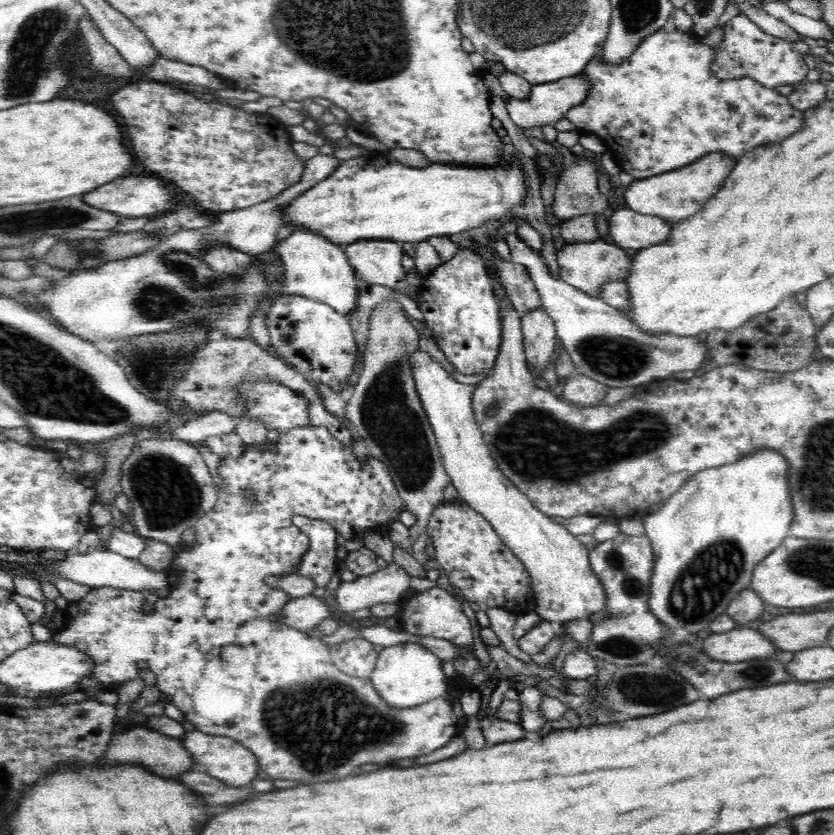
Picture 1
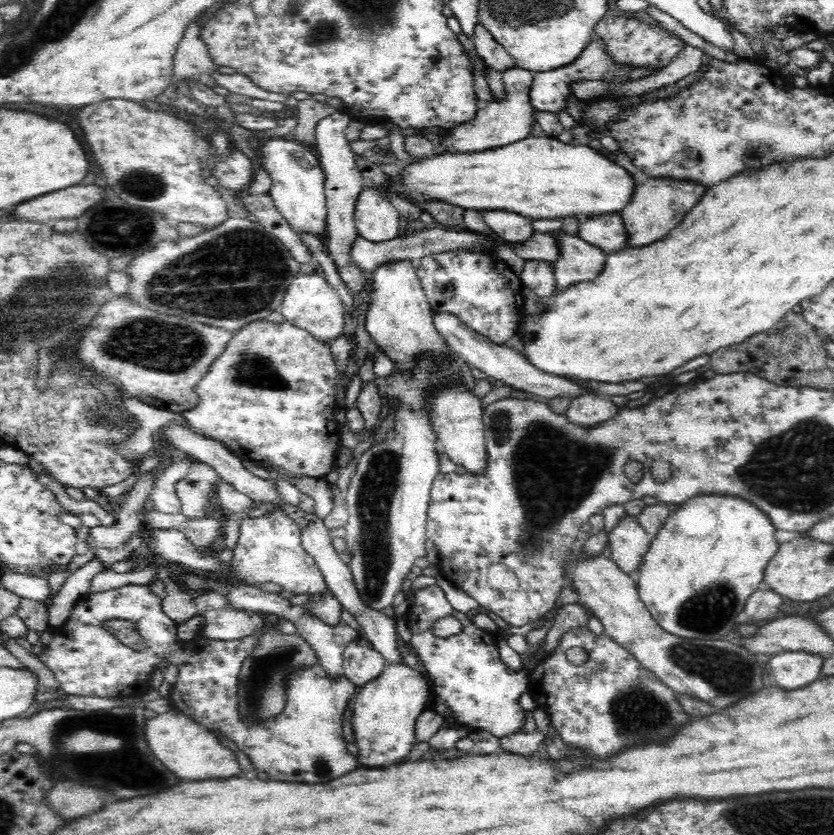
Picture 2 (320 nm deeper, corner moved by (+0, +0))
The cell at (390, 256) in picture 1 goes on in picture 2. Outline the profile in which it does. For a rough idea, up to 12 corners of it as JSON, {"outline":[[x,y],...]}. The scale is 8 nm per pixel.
{"outline":[[364,187],[354,218],[366,240],[399,236],[398,210],[378,187]]}

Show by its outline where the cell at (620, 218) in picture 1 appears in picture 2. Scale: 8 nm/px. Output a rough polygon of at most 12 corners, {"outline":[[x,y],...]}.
{"outline":[[618,214],[580,222],[577,236],[610,253],[627,248]]}

